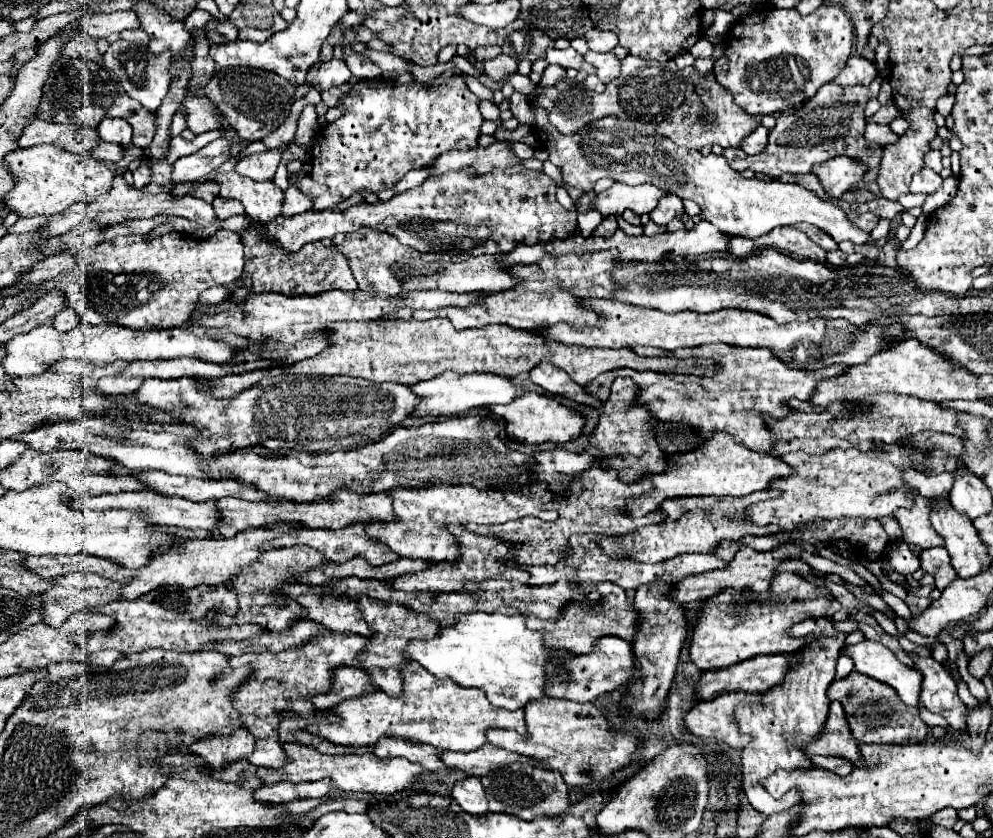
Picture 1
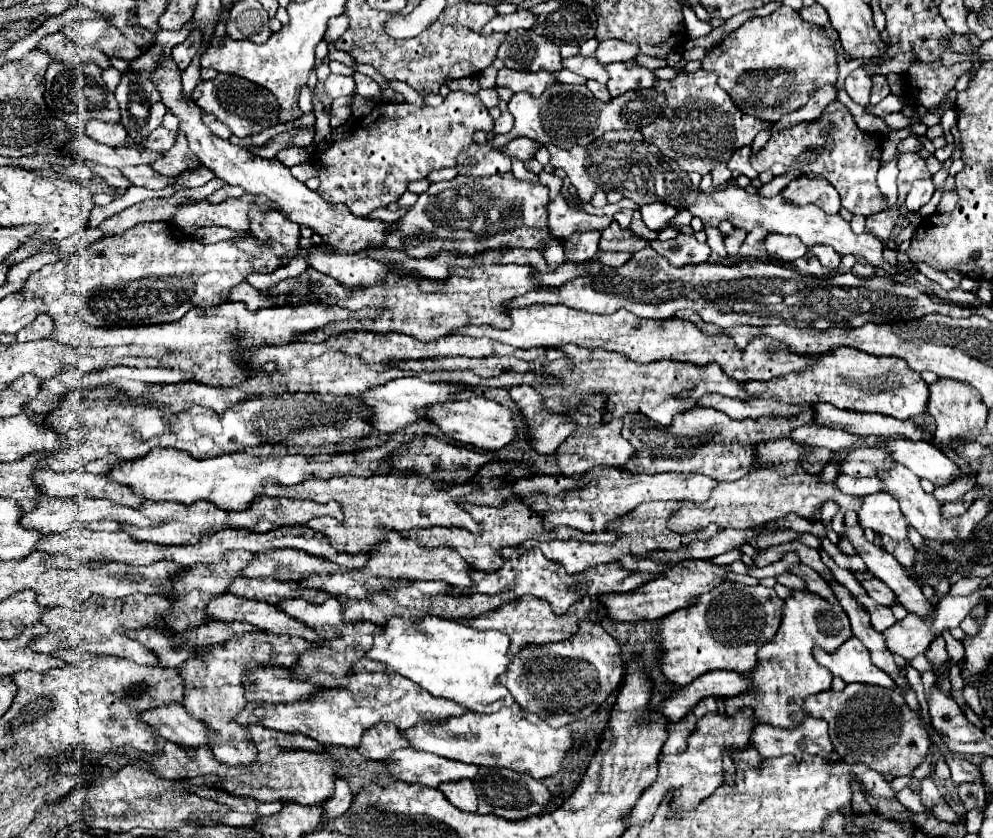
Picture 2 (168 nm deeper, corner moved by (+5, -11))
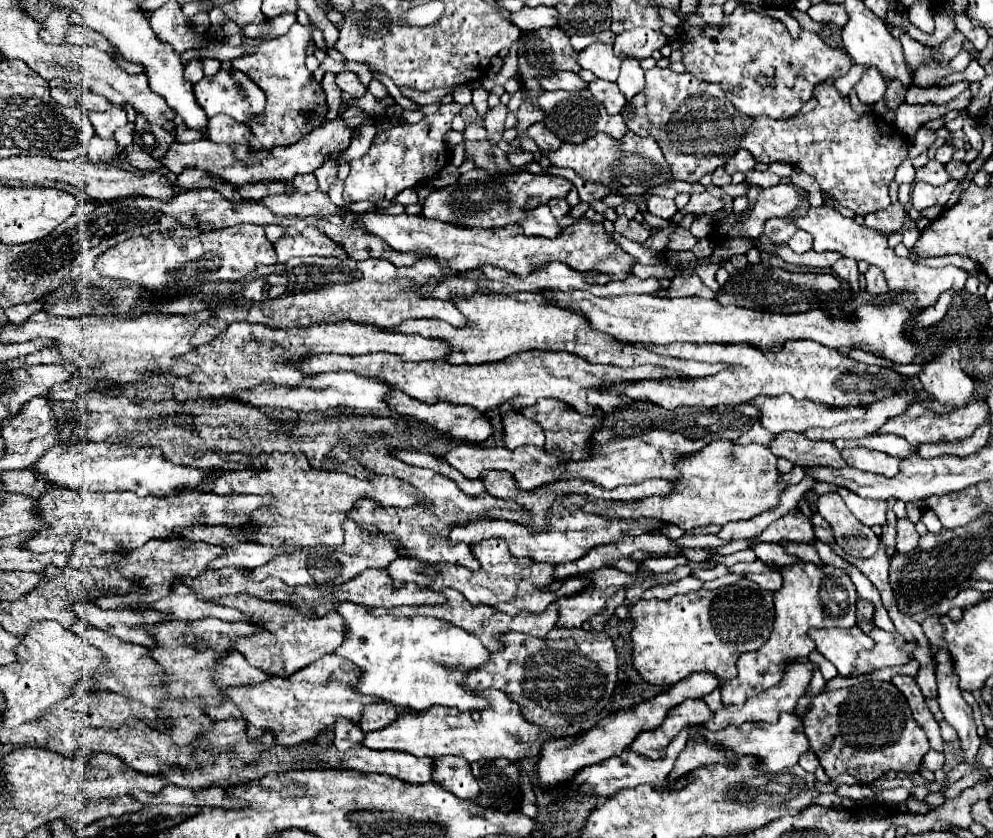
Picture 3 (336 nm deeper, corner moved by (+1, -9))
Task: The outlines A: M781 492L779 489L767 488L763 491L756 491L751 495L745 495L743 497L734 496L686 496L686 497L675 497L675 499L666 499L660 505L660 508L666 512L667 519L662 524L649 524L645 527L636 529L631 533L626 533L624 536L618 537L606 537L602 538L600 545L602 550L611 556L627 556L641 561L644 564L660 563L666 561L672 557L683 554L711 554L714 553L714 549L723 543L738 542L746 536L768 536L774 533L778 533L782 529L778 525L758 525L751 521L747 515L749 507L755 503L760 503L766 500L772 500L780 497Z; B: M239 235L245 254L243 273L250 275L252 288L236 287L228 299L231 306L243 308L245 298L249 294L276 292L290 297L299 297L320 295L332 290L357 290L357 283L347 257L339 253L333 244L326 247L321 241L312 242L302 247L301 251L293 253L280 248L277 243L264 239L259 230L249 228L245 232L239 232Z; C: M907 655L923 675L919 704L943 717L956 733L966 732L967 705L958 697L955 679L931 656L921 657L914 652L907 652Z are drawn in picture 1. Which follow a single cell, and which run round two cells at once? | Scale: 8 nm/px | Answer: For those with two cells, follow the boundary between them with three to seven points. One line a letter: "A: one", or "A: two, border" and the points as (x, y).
A: one
B: one
C: one

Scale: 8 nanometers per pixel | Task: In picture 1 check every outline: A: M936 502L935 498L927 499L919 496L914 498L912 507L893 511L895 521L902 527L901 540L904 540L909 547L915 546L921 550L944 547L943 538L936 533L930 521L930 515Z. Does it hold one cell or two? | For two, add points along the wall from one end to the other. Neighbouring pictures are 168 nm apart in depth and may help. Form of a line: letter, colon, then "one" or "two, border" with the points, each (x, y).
A: one

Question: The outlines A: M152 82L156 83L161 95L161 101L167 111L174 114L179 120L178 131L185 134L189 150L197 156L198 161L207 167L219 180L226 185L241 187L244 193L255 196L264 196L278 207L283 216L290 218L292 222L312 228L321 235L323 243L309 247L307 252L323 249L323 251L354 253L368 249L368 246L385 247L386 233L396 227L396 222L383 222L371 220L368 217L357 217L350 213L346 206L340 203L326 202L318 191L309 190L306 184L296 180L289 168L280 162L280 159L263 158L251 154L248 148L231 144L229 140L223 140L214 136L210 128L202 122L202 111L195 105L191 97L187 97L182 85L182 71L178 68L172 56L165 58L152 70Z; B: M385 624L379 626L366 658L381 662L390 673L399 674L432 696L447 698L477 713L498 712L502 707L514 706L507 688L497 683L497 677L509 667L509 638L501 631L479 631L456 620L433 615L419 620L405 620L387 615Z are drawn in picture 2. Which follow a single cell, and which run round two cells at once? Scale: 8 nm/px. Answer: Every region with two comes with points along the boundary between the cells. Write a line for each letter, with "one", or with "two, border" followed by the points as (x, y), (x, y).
A: one
B: one

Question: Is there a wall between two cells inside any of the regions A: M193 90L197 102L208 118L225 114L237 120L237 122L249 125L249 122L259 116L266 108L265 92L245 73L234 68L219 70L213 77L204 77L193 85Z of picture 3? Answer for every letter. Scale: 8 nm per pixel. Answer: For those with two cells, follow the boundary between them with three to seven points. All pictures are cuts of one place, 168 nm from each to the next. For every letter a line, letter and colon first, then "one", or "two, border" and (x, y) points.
A: one

